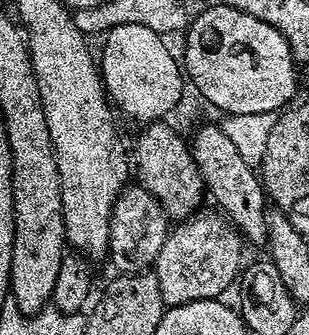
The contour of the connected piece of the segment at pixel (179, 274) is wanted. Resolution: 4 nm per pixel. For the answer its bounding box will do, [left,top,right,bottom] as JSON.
[155,212,243,307]

